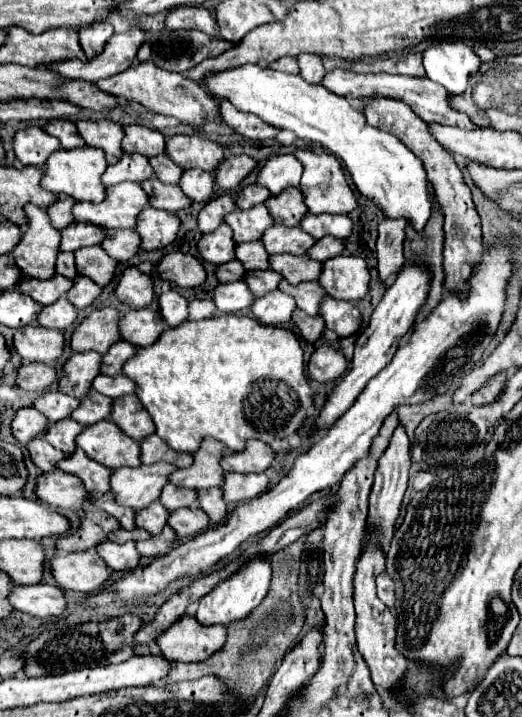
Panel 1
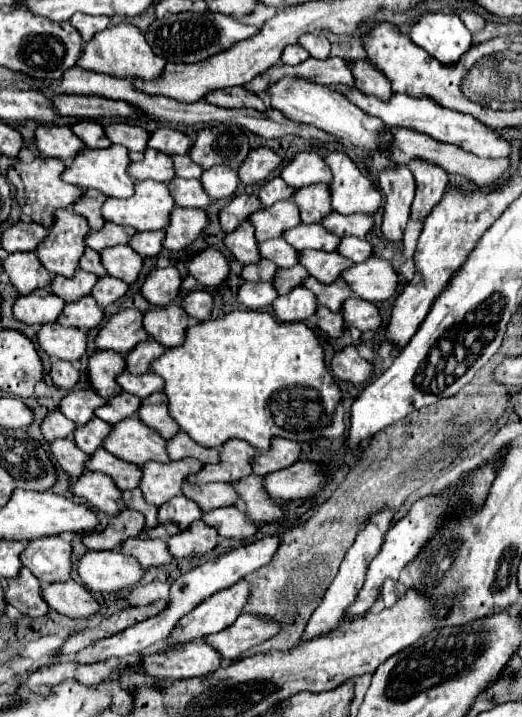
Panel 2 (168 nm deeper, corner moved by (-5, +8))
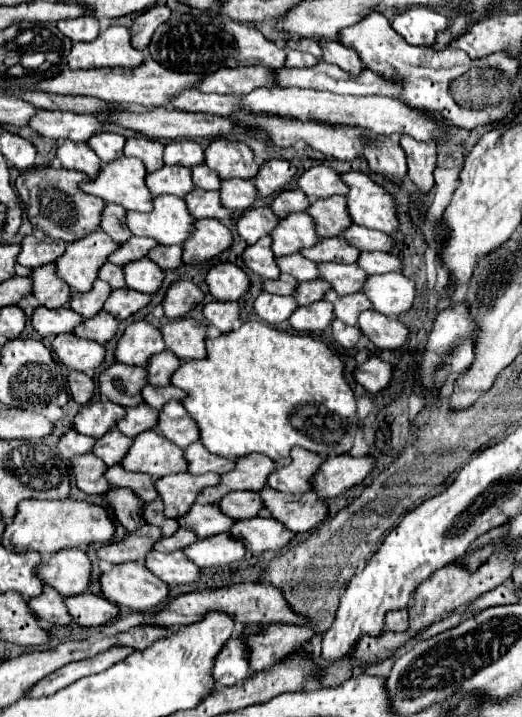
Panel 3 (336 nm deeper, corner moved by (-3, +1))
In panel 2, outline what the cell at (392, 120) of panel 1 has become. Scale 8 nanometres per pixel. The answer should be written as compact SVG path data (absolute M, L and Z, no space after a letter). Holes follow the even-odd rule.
M351 61L351 67L355 71L355 87L363 95L373 95L379 99L389 99L393 95L389 79L381 75L379 69L375 69L367 61Z

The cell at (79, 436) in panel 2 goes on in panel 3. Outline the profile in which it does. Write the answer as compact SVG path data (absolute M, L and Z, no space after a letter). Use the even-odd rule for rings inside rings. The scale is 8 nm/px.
M117 428L107 432L103 438L97 440L95 444L95 454L107 464L107 466L115 466L121 464L123 456L129 452L133 438L127 438L125 434L121 434Z

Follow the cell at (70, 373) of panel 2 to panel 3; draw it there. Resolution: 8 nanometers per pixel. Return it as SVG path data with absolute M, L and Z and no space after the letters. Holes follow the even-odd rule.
M69 372L69 390L71 390L71 398L83 406L91 402L95 396L95 382L85 372Z

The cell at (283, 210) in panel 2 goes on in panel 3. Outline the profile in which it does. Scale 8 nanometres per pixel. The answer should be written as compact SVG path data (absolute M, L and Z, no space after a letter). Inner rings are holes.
M307 212L283 218L279 226L271 232L271 238L273 238L275 256L279 258L297 254L299 250L315 246L319 242L319 236L315 232L315 222Z

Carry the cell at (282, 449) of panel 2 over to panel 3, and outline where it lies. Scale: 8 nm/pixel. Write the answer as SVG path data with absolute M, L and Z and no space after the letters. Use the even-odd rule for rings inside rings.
M295 448L295 450L291 450L291 458L293 458L291 466L279 468L271 474L269 486L273 490L291 492L291 494L311 492L313 476L321 468L323 456L309 452L309 450L303 450L303 448Z

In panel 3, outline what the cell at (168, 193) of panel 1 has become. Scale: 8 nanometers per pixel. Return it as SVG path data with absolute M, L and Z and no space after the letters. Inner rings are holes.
M195 188L191 194L187 194L185 202L197 220L201 220L201 218L229 220L231 218L231 210L221 204L219 192L207 192L207 190Z

